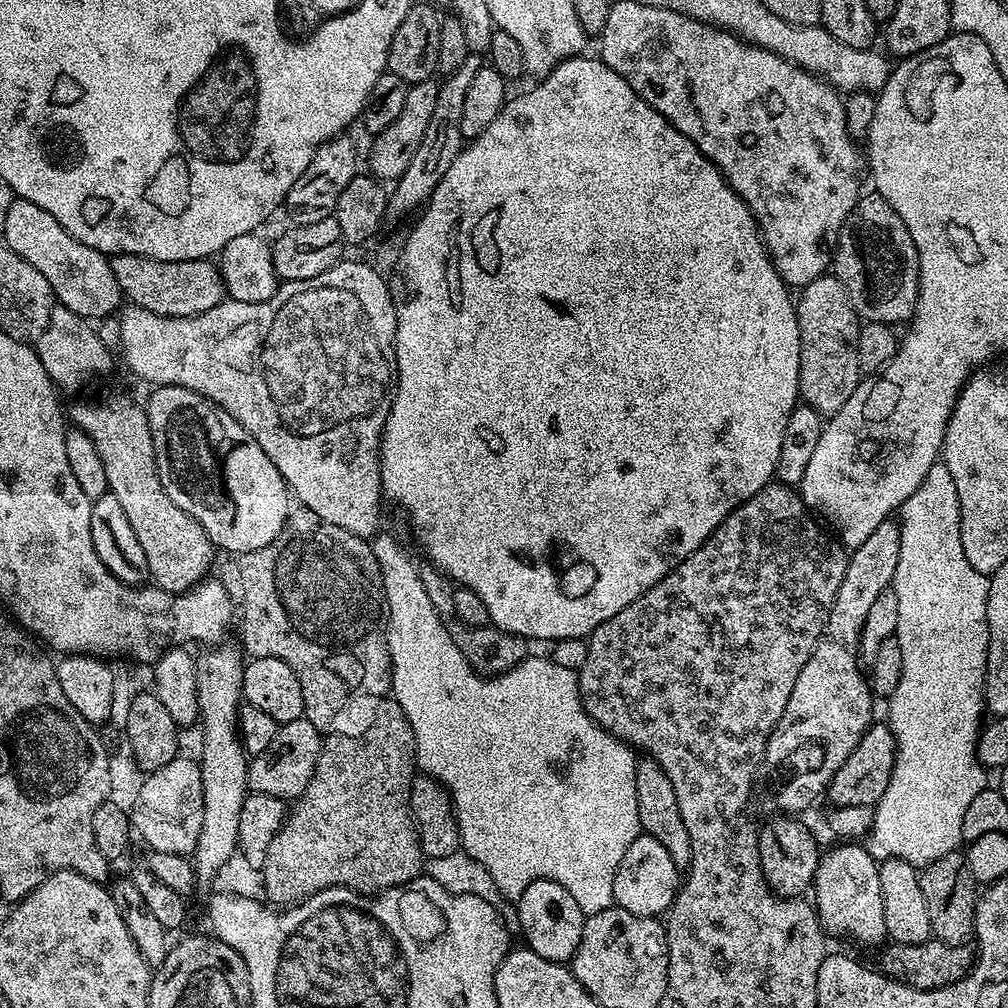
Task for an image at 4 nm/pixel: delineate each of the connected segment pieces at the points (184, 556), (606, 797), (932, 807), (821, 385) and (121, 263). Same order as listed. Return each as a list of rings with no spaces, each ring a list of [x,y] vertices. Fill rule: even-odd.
[[[116,392],[109,400],[80,400],[72,409],[67,409],[66,416],[94,442],[94,450],[98,450],[98,458],[102,458],[102,466],[106,466],[108,490],[118,498],[126,518],[130,521],[130,527],[134,530],[134,534],[138,534],[138,542],[142,542],[151,583],[169,594],[192,591],[212,568],[214,545],[206,530],[202,530],[202,526],[198,526],[198,522],[190,518],[190,514],[186,514],[186,510],[174,506],[170,494],[162,490],[154,454],[154,438],[150,438],[147,411],[141,405],[139,408],[126,393]]]
[[[380,534],[371,541],[374,558],[378,558],[378,566],[382,574],[384,587],[384,607],[386,609],[386,627],[388,629],[388,649],[392,659],[391,695],[402,706],[402,714],[406,714],[406,722],[410,722],[410,730],[414,734],[416,743],[416,766],[423,775],[440,781],[448,789],[452,798],[452,809],[456,811],[456,821],[460,831],[461,851],[446,854],[446,858],[427,858],[426,874],[438,886],[451,892],[469,892],[475,896],[487,897],[488,892],[497,888],[504,896],[509,896],[512,902],[519,900],[522,890],[530,886],[535,880],[553,880],[562,886],[578,902],[585,917],[590,918],[602,910],[613,907],[614,904],[614,874],[618,870],[618,862],[622,862],[622,854],[641,835],[640,819],[638,818],[638,794],[636,793],[636,761],[637,753],[629,748],[623,740],[612,736],[605,728],[598,726],[586,714],[580,701],[580,681],[577,673],[566,670],[566,666],[558,666],[547,655],[536,656],[529,654],[525,660],[518,662],[510,670],[497,676],[483,677],[474,671],[470,662],[454,646],[454,638],[450,638],[448,625],[443,624],[430,606],[430,597],[422,586],[422,578],[417,565],[412,565],[408,552],[392,536]]]
[[[937,462],[934,466],[930,466],[930,470],[926,474],[926,478],[922,478],[922,486],[918,486],[918,490],[914,490],[914,494],[910,494],[910,498],[906,498],[906,502],[898,510],[898,523],[900,525],[900,533],[902,534],[902,554],[898,558],[898,570],[894,570],[894,578],[892,579],[891,591],[896,593],[898,598],[898,626],[896,627],[895,638],[898,646],[902,646],[902,676],[898,678],[898,686],[894,689],[894,694],[887,697],[888,717],[886,723],[894,734],[896,739],[896,757],[894,758],[894,766],[890,774],[890,782],[886,782],[886,794],[882,794],[882,798],[874,806],[872,814],[872,830],[866,837],[866,847],[868,852],[876,861],[882,860],[901,860],[902,862],[910,862],[918,870],[922,870],[930,862],[934,862],[938,858],[942,858],[946,854],[957,851],[962,844],[962,822],[966,818],[966,809],[970,807],[970,802],[974,802],[974,798],[978,798],[978,794],[986,787],[986,769],[979,760],[976,759],[976,740],[980,737],[982,727],[982,719],[980,715],[985,715],[986,705],[984,702],[984,675],[986,674],[986,658],[988,657],[988,639],[990,638],[990,630],[988,629],[988,619],[986,618],[986,602],[988,601],[988,582],[989,577],[983,576],[978,570],[974,570],[974,566],[970,566],[970,562],[966,562],[966,550],[962,550],[962,538],[960,537],[960,503],[958,502],[958,494],[954,490],[954,478],[950,478],[950,470],[946,470],[943,462]]]
[[[835,274],[814,278],[814,282],[799,289],[795,306],[800,331],[800,400],[820,413],[821,417],[827,418],[846,406],[846,398],[850,398],[850,394],[854,394],[854,390],[862,382],[858,362],[858,334],[862,321]]]
[[[122,254],[121,256],[112,256],[110,261],[123,299],[131,302],[137,308],[150,310],[159,316],[197,316],[206,310],[214,310],[214,306],[218,306],[226,299],[224,279],[219,267],[211,259],[162,262],[145,256]]]

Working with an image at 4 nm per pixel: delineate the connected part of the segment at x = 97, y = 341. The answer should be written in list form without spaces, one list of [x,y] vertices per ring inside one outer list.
[[[61,306],[48,313],[46,330],[34,341],[34,347],[46,374],[61,393],[76,392],[112,368],[113,349],[105,346],[99,331],[87,319]]]

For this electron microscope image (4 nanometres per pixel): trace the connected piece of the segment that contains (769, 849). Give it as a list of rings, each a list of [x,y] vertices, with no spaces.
[[[788,814],[773,815],[773,820],[758,832],[758,858],[762,874],[775,896],[795,900],[813,887],[816,871],[820,865],[822,848],[816,845],[812,832],[800,821]]]

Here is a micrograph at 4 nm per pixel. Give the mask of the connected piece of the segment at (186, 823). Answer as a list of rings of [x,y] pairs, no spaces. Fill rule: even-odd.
[[[177,754],[158,770],[143,777],[136,801],[130,807],[130,819],[137,837],[148,843],[153,852],[188,856],[195,853],[198,834],[202,834],[202,770],[195,759],[187,760],[184,754]]]

